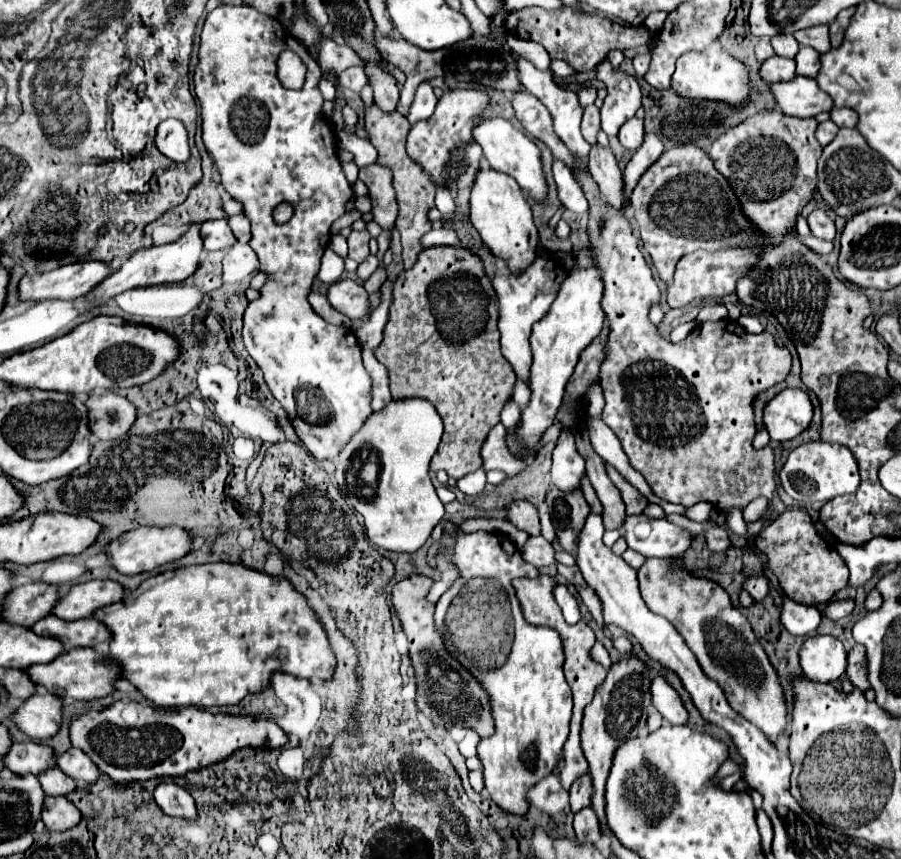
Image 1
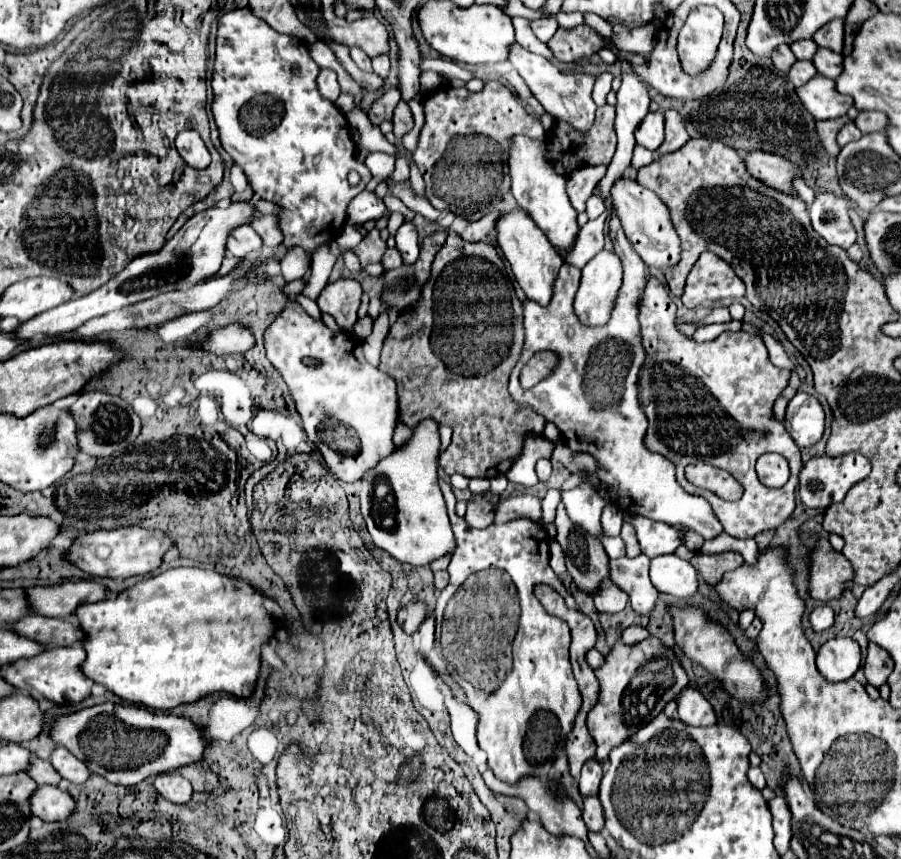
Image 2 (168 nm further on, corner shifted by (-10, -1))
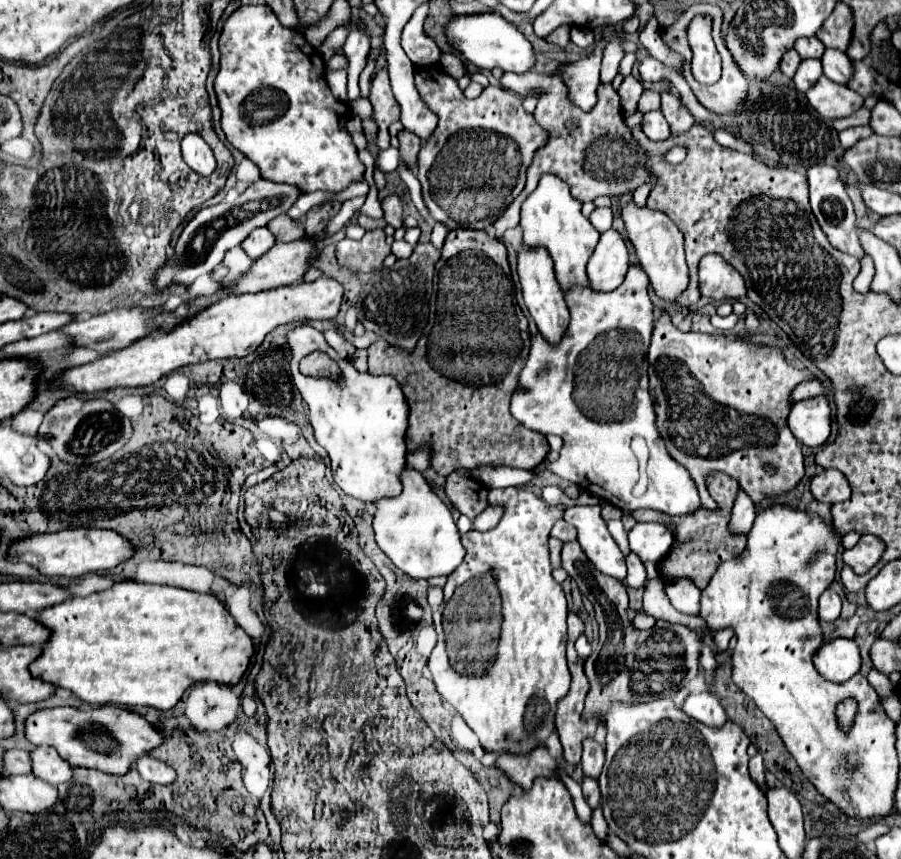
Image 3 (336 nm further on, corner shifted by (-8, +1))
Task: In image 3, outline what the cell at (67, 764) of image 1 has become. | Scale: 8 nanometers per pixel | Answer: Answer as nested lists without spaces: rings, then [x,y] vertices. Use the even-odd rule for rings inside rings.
[[[37,746],[31,752],[31,764],[33,764],[33,776],[41,778],[51,786],[69,782],[73,776],[73,768],[65,764],[61,756],[57,756],[55,748],[49,748],[49,746]]]

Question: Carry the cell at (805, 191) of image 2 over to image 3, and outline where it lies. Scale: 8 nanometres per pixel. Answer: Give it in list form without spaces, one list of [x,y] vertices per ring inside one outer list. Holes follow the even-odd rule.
[[[715,130],[715,132],[713,132],[713,138],[715,138],[715,142],[717,142],[717,144],[721,144],[721,146],[727,146],[727,148],[733,148],[733,150],[739,150],[739,152],[745,152],[745,154],[749,154],[749,156],[751,156],[749,148],[747,148],[747,146],[743,146],[743,144],[739,144],[739,142],[737,142],[733,136],[729,136],[727,132]]]

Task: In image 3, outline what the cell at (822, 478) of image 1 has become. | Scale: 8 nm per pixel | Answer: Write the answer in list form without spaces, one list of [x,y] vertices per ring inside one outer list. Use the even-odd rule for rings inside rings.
[[[821,470],[811,482],[811,494],[819,502],[835,504],[847,500],[851,490],[845,476],[841,476],[839,470]]]

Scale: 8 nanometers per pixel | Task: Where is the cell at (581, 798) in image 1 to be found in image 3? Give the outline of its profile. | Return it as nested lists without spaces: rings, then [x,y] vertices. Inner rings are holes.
[[[585,738],[583,740],[583,760],[581,760],[583,774],[591,778],[599,778],[603,762],[605,762],[605,748],[593,738]]]

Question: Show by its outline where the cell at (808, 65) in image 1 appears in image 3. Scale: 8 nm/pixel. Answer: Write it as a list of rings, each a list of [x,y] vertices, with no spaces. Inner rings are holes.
[[[825,50],[823,58],[823,74],[837,82],[837,84],[847,84],[853,78],[853,62],[849,60],[849,56],[841,50]]]

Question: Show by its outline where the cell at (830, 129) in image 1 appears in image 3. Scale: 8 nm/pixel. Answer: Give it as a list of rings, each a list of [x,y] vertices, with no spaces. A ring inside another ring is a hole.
[[[855,126],[855,128],[847,128],[843,132],[839,132],[839,140],[843,144],[843,148],[851,148],[855,142],[869,138],[873,134],[873,130],[869,126]]]

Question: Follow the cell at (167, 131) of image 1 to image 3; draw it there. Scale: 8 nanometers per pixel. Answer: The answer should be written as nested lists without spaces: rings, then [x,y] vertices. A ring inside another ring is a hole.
[[[187,134],[181,142],[181,150],[183,150],[183,160],[197,174],[209,176],[215,172],[215,168],[217,168],[215,156],[213,156],[211,148],[207,146],[207,142],[199,134]]]

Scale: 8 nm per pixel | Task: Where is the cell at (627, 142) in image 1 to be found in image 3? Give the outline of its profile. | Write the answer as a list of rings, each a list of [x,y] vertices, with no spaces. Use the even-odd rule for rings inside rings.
[[[653,110],[653,112],[647,112],[643,114],[643,132],[651,138],[651,140],[665,140],[671,136],[671,128],[663,116],[661,110]]]

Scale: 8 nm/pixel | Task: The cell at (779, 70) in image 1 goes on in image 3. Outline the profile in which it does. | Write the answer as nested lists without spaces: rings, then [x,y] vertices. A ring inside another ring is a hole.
[[[803,60],[793,82],[799,92],[807,92],[823,76],[823,66],[819,60]]]

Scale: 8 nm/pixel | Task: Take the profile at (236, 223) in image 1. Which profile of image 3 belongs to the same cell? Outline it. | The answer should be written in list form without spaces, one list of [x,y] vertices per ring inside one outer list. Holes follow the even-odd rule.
[[[287,214],[277,216],[275,220],[271,220],[267,224],[267,228],[277,238],[277,242],[293,242],[293,240],[297,240],[297,238],[301,238],[305,234],[303,222],[299,222],[299,234],[297,234],[297,220],[289,218]]]

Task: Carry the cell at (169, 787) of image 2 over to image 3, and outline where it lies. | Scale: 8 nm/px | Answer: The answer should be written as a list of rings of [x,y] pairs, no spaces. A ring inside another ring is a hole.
[[[141,756],[141,760],[137,760],[137,770],[143,780],[153,784],[171,784],[177,776],[169,764],[155,760],[151,756]]]

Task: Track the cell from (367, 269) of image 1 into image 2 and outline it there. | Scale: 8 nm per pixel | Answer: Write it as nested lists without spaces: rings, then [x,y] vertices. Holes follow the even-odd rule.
[[[397,248],[387,250],[387,252],[383,254],[381,264],[383,264],[383,274],[387,274],[387,272],[389,272],[389,270],[393,270],[393,268],[399,268],[399,266],[401,266],[401,256],[399,256]]]

